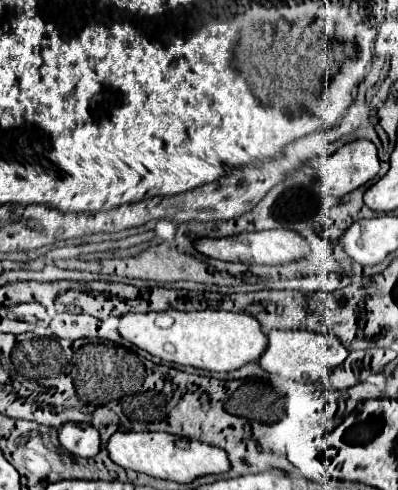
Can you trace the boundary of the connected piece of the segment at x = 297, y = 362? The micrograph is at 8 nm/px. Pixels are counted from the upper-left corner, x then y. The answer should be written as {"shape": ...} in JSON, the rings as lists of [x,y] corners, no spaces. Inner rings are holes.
{"shape":[[[271,331],[269,333],[269,347],[259,359],[259,365],[275,375],[285,379],[293,379],[299,383],[315,383],[327,377],[335,367],[339,367],[347,359],[349,351],[341,345],[335,335],[321,335],[311,331]]]}

